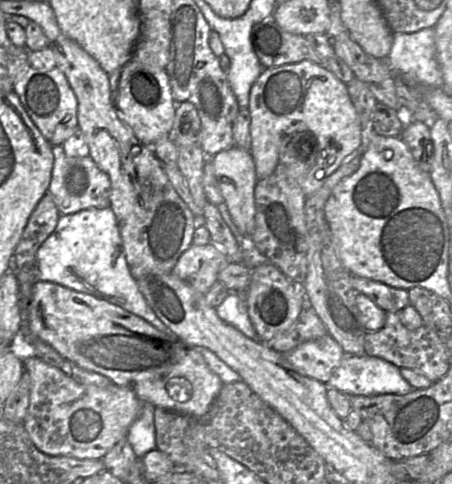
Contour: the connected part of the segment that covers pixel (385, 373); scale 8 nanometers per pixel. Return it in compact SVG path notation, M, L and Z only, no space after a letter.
M344 355L327 385L347 396L408 394L415 390L396 365L377 357Z

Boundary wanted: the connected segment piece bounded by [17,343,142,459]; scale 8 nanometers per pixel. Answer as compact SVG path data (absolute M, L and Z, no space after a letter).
M20 343L24 371L31 381L29 405L23 427L34 446L49 456L68 456L76 459L102 459L122 438L127 437L130 425L139 416L142 406L134 392L113 383L99 387L81 384L55 367L47 365L29 353Z

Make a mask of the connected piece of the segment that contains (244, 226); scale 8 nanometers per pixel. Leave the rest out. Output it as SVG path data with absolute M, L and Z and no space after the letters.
M234 145L214 155L211 162L218 187L234 224L245 237L251 238L255 226L256 207L254 198L258 181L251 152Z

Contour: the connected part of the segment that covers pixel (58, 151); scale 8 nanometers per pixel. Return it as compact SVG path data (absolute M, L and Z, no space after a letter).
M61 145L52 147L54 157L48 194L53 198L61 216L82 210L110 207L111 182L109 176L101 171L95 162L87 157L68 157Z

